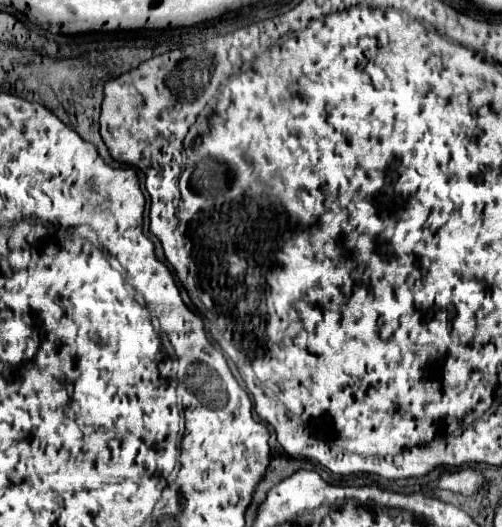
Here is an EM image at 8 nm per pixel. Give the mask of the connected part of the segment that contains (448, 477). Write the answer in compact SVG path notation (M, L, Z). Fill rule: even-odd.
M466 468L466 470L458 470L458 472L450 472L450 470L444 470L438 478L438 488L444 488L444 490L450 490L450 492L456 492L456 494L464 494L464 496L470 496L474 494L480 484L482 484L482 474L478 470L472 470L472 468Z

